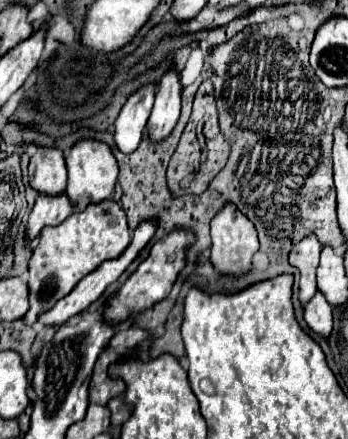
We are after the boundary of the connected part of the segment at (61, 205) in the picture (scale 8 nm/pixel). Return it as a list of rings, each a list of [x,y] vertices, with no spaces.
[[[65,192],[59,194],[59,198],[37,198],[27,222],[27,236],[31,240],[37,238],[45,226],[61,224],[71,212],[73,206],[71,200],[65,196]]]

